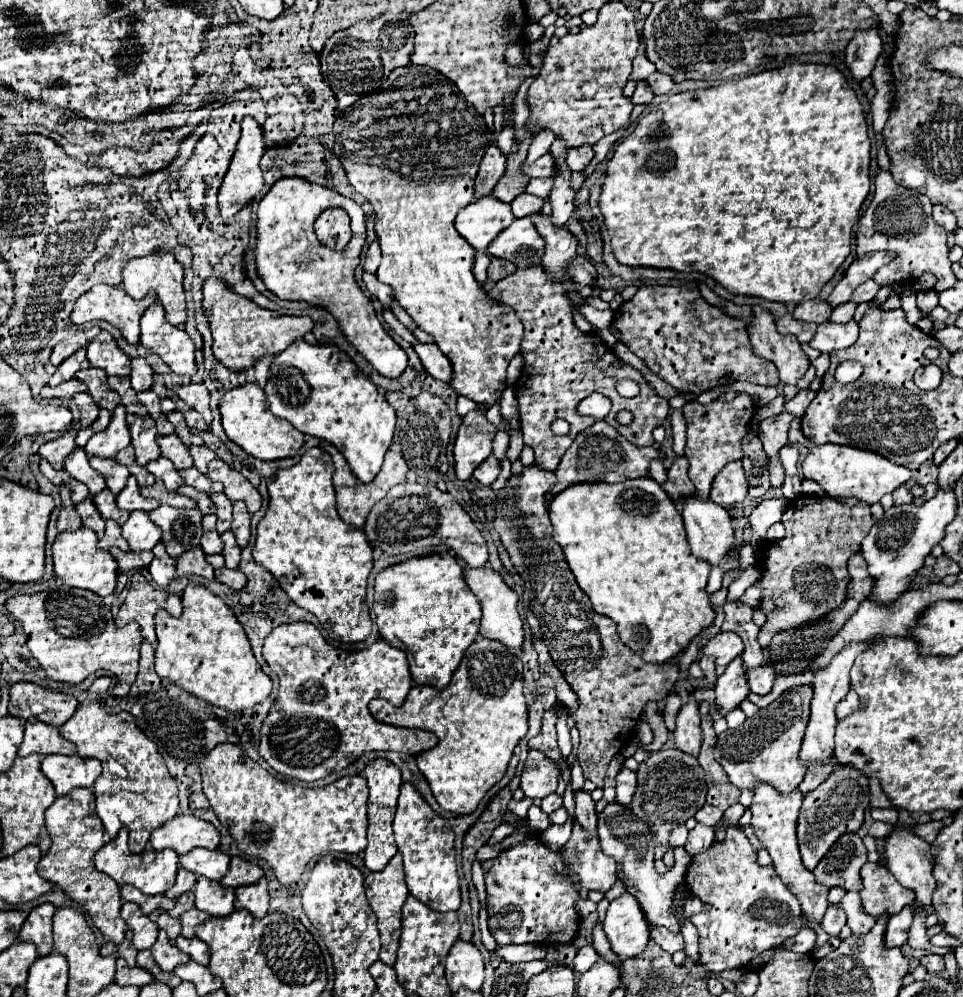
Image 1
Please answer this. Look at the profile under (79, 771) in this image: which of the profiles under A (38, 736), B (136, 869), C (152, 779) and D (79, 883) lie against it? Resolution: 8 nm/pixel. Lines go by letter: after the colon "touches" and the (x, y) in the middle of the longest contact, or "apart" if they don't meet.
A: touches (59, 754)
B: apart
C: touches (100, 764)
D: touches (74, 789)

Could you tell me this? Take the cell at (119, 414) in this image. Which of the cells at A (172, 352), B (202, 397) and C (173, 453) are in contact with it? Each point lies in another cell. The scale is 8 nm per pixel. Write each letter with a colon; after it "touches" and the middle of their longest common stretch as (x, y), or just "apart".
A: apart
B: apart
C: apart

